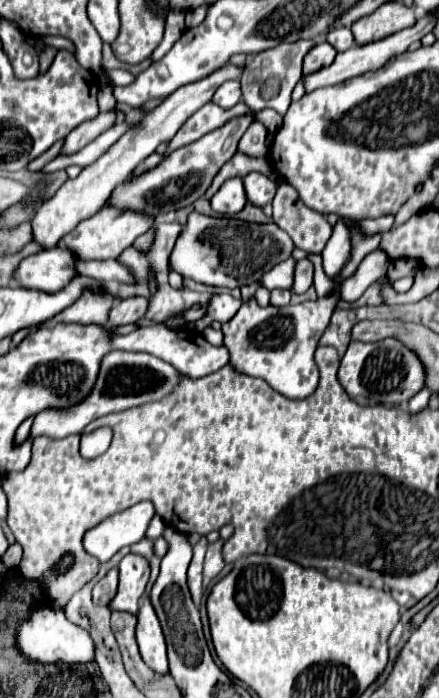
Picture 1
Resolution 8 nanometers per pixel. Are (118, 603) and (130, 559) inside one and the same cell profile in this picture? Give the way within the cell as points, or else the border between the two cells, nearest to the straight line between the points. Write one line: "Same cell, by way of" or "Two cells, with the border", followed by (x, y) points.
Same cell, by way of (128, 581)

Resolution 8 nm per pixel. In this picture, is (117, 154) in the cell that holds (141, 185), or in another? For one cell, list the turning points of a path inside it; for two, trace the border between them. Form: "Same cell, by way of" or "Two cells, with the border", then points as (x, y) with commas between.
Two cells, with the border (105, 208), (113, 190), (132, 175)

